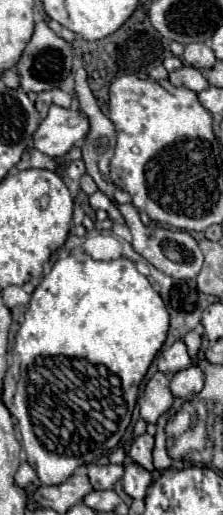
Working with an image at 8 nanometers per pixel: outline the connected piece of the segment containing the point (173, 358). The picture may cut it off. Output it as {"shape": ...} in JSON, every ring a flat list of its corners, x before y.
{"shape":[[177,340,171,348,167,348,167,350,163,350,159,354,157,364,159,364,159,372,163,372,167,376,173,376,175,372,189,368,191,366,191,358,187,354,187,346,181,340]]}

